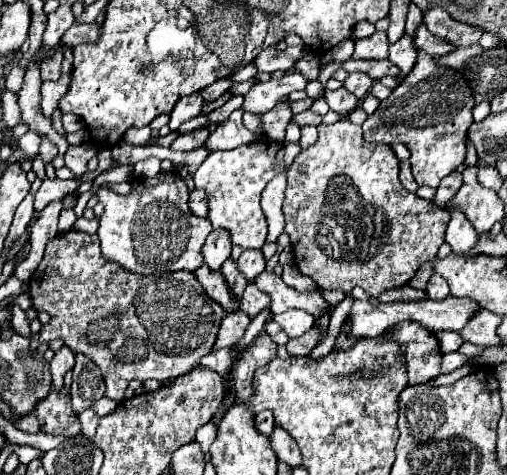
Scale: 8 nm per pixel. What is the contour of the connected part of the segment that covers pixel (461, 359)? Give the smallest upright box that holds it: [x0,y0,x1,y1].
[442,353,468,373]

